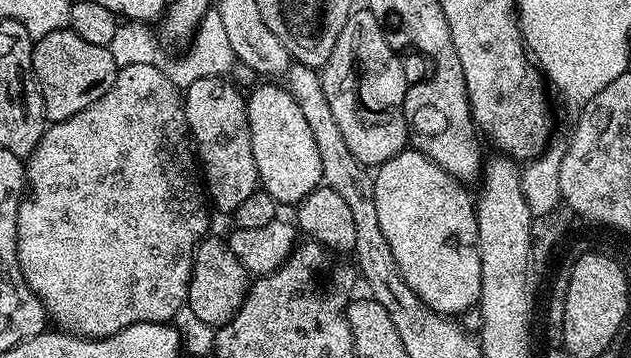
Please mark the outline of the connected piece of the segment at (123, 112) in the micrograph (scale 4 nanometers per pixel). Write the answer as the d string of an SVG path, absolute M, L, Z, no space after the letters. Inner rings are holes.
M135 64L121 67L115 74L113 85L109 89L109 93L105 93L105 97L97 97L97 101L93 101L93 105L89 105L89 109L81 109L81 113L73 113L73 117L69 117L60 123L51 123L44 130L41 141L37 141L33 153L26 156L25 170L27 172L27 190L23 204L19 206L19 212L17 213L17 257L19 258L19 268L31 292L43 303L43 307L47 311L48 320L58 330L68 335L81 335L85 339L104 339L121 329L125 329L129 325L137 325L138 323L166 323L174 320L173 317L179 310L184 310L187 301L187 290L191 284L191 270L193 269L193 261L195 260L195 247L204 239L209 231L209 228L207 228L209 199L205 194L205 183L201 178L200 168L197 166L197 155L193 150L193 140L187 129L187 118L185 117L185 109L183 108L183 95L180 88L175 87L173 81L166 76L165 72L160 68L154 67L152 64Z

